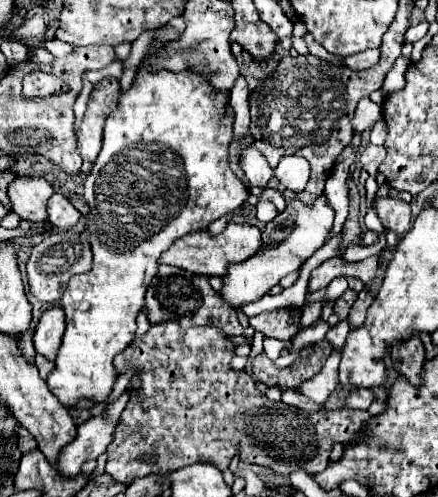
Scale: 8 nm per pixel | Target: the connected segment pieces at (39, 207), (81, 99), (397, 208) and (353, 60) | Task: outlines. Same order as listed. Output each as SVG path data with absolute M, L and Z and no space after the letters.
M18 175L8 191L12 211L18 213L24 221L46 221L46 201L52 193L54 189L44 177L26 175Z
M84 76L82 77L83 88L80 91L75 104L75 121L74 121L74 129L76 130L82 123L82 119L84 117L84 113L87 108L87 102L89 99L89 95L93 89L93 84L91 84Z
M386 195L386 197L376 199L374 209L386 229L390 229L398 235L410 231L412 217L410 217L410 205L406 201Z
M368 49L368 51L362 51L358 55L344 57L342 65L346 65L348 69L354 69L354 71L360 71L360 69L374 67L378 61L380 61L380 51L378 49Z

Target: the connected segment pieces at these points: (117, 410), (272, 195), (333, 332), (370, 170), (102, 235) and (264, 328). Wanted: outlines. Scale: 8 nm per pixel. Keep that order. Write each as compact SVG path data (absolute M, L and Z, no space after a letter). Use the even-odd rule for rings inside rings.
M124 391L118 399L114 399L102 415L90 417L82 425L78 425L78 439L74 439L70 445L66 445L58 459L58 471L66 477L72 477L80 471L82 463L88 459L98 459L106 451L106 447L114 439L114 429L118 423L120 413L124 411L126 403L130 399L130 391Z
M265 189L259 195L259 199L272 202L275 205L278 212L282 212L286 206L283 195L279 191L276 191L275 189Z
M348 319L344 321L338 321L326 335L326 339L330 339L330 343L334 343L334 349L342 349L344 347L344 341L346 341L346 335L350 331L350 325L348 325Z
M368 145L362 155L360 155L360 165L362 169L368 173L368 175L376 175L376 169L378 165L382 163L382 159L386 157L386 149L384 147L378 147L378 145ZM366 149L372 149L372 151L366 151Z
M144 59L132 87L118 97L118 109L108 115L104 125L102 149L84 181L84 199L90 207L86 229L94 253L92 271L72 277L62 297L66 331L54 361L56 367L46 379L52 395L62 401L64 407L74 407L80 399L104 403L110 397L118 377L112 359L132 343L136 315L144 305L146 287L156 275L158 257L170 243L186 233L206 229L214 219L220 219L246 203L250 191L232 173L228 163L232 127L234 109L228 91L218 91L192 67L180 73L168 69L152 71Z
M276 309L276 311L266 311L250 319L250 325L264 333L264 337L274 337L280 341L288 341L300 331L300 321L292 321L290 309Z

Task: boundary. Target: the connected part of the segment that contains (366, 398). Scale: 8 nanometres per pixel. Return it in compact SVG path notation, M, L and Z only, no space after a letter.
M356 389L348 395L346 405L350 409L364 409L366 411L372 405L372 401L374 401L374 391L372 389Z

